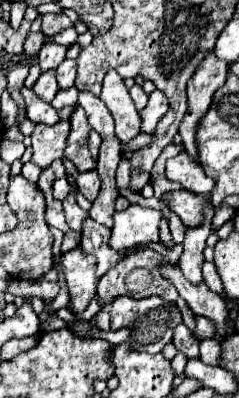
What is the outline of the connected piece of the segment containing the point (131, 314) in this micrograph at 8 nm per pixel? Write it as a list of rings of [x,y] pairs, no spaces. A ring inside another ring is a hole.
[[[120,296],[114,300],[112,304],[112,312],[110,312],[110,330],[120,330],[120,328],[130,328],[132,338],[130,338],[130,346],[136,352],[162,352],[162,348],[172,342],[172,334],[174,334],[174,326],[178,326],[182,322],[182,314],[178,310],[176,304],[172,302],[164,302],[158,296],[152,298],[144,298],[144,300],[134,300],[128,296]]]

